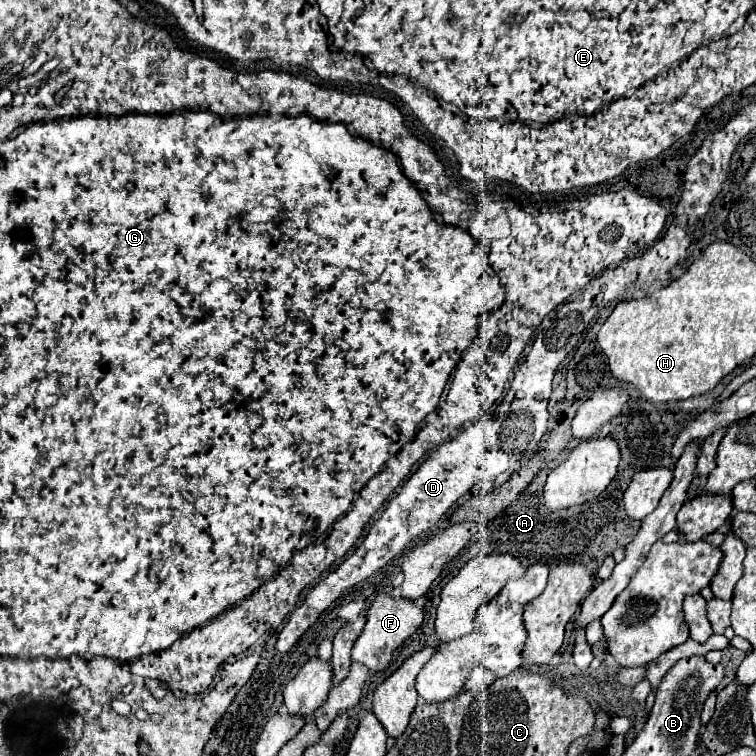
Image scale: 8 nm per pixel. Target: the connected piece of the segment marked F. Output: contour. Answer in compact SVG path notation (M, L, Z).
M379 594L375 598L375 602L371 604L371 608L367 610L367 624L365 624L361 636L353 644L353 652L351 652L353 662L359 662L359 664L367 666L371 672L383 672L389 666L393 652L411 634L417 632L421 622L423 622L423 610L417 606L417 602L405 600L405 598L393 600L387 594Z

